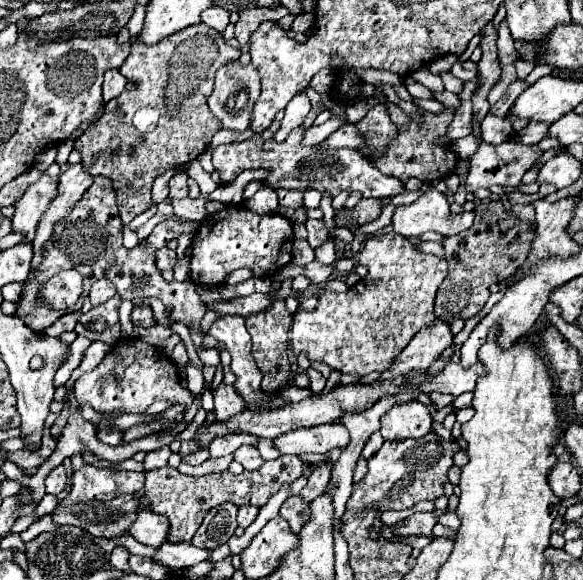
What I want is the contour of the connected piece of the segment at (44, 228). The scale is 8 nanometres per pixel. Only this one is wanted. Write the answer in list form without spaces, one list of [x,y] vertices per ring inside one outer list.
[[[82,164],[70,166],[66,172],[60,174],[60,184],[58,184],[58,194],[56,198],[50,202],[50,208],[44,212],[38,230],[36,230],[36,238],[34,238],[34,258],[32,258],[32,268],[30,272],[36,272],[38,266],[44,260],[44,246],[50,242],[52,234],[54,234],[54,224],[64,220],[64,216],[70,214],[70,208],[74,208],[74,204],[80,200],[80,196],[90,188],[92,184],[92,176],[88,172],[84,172]]]

